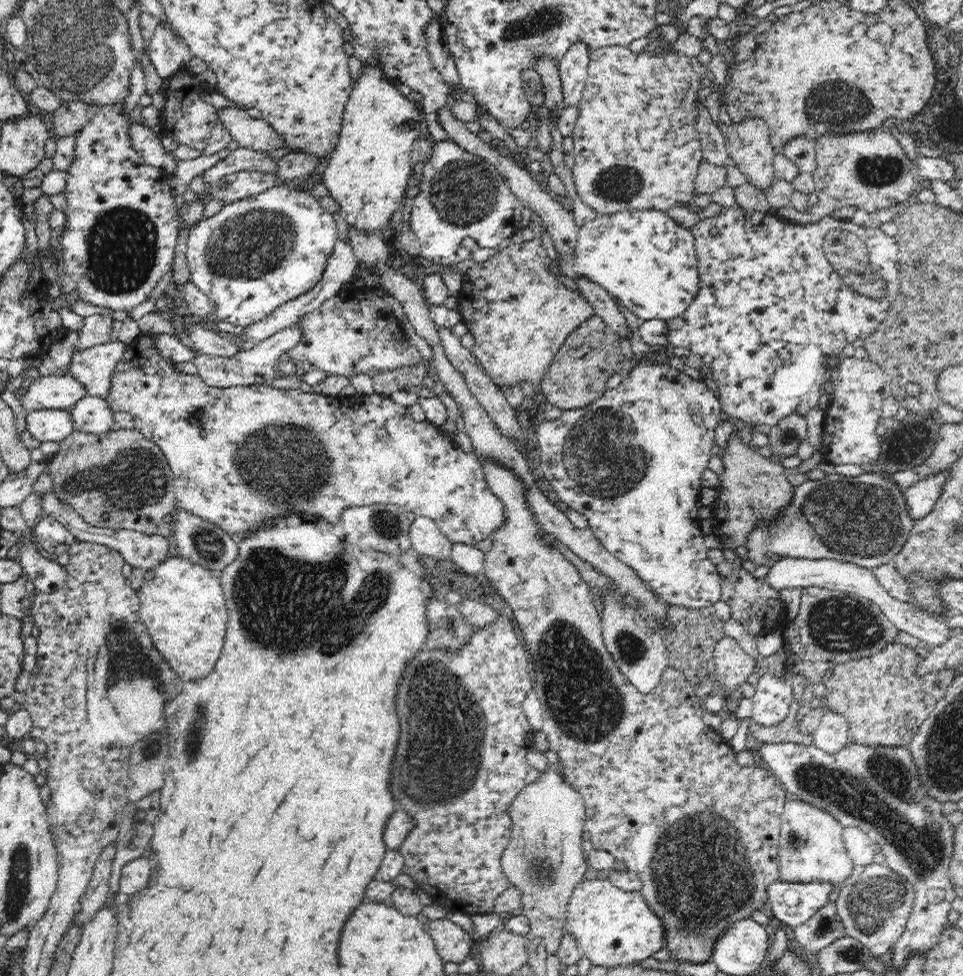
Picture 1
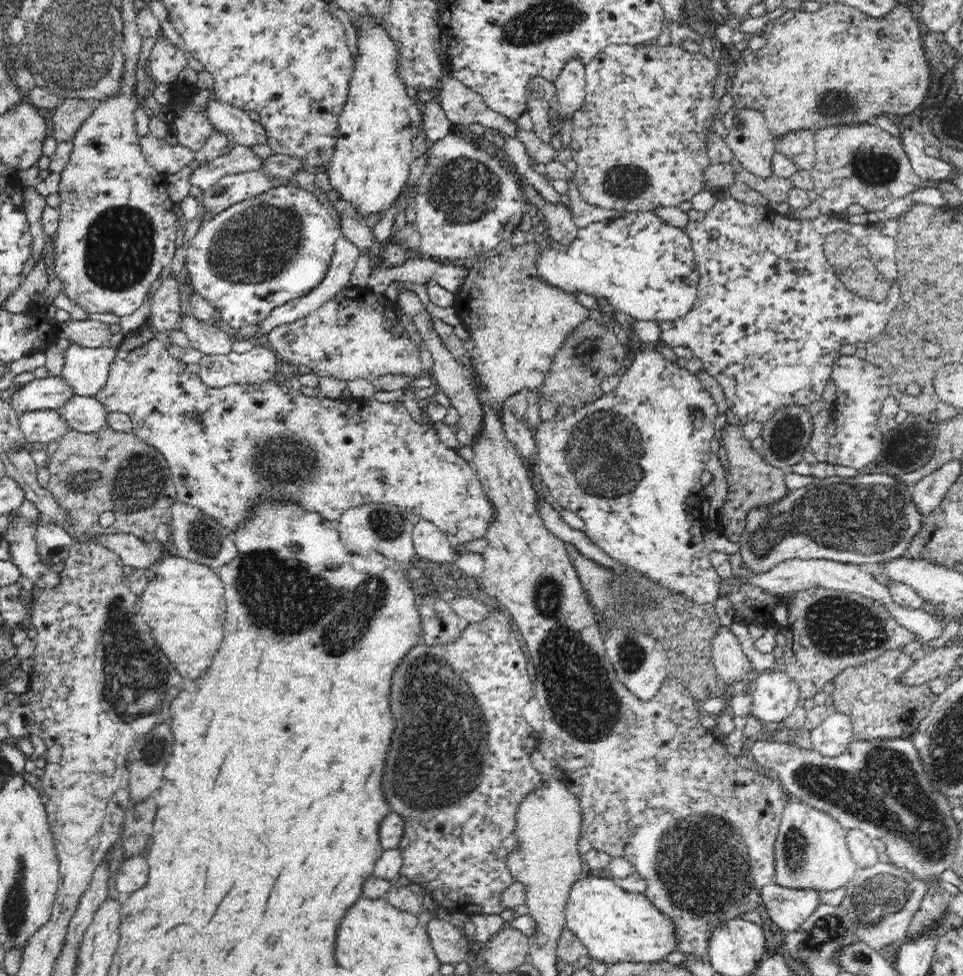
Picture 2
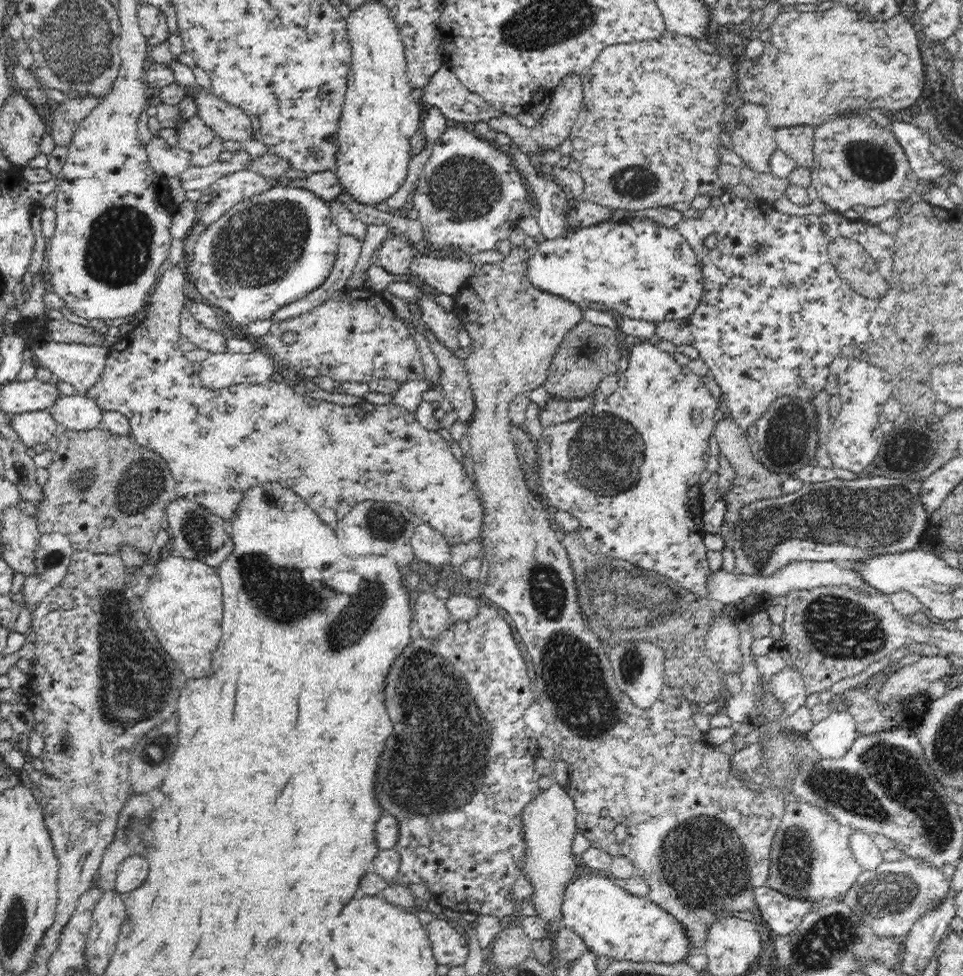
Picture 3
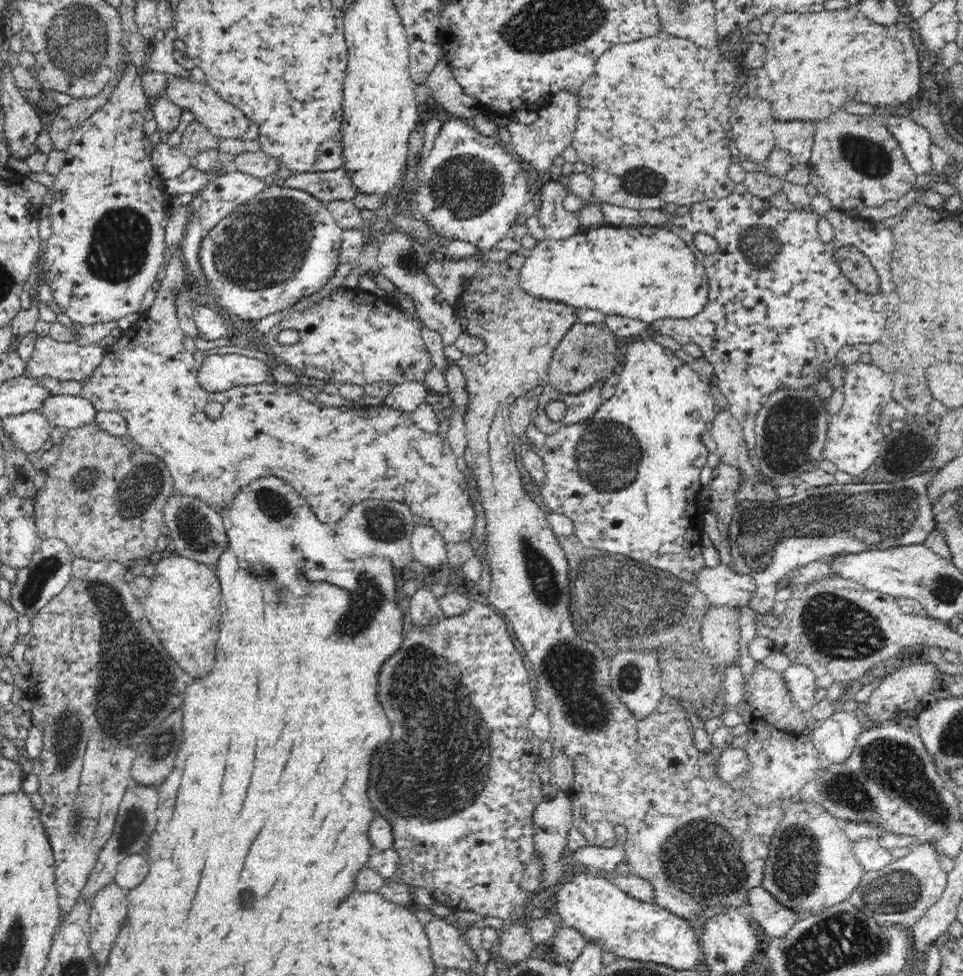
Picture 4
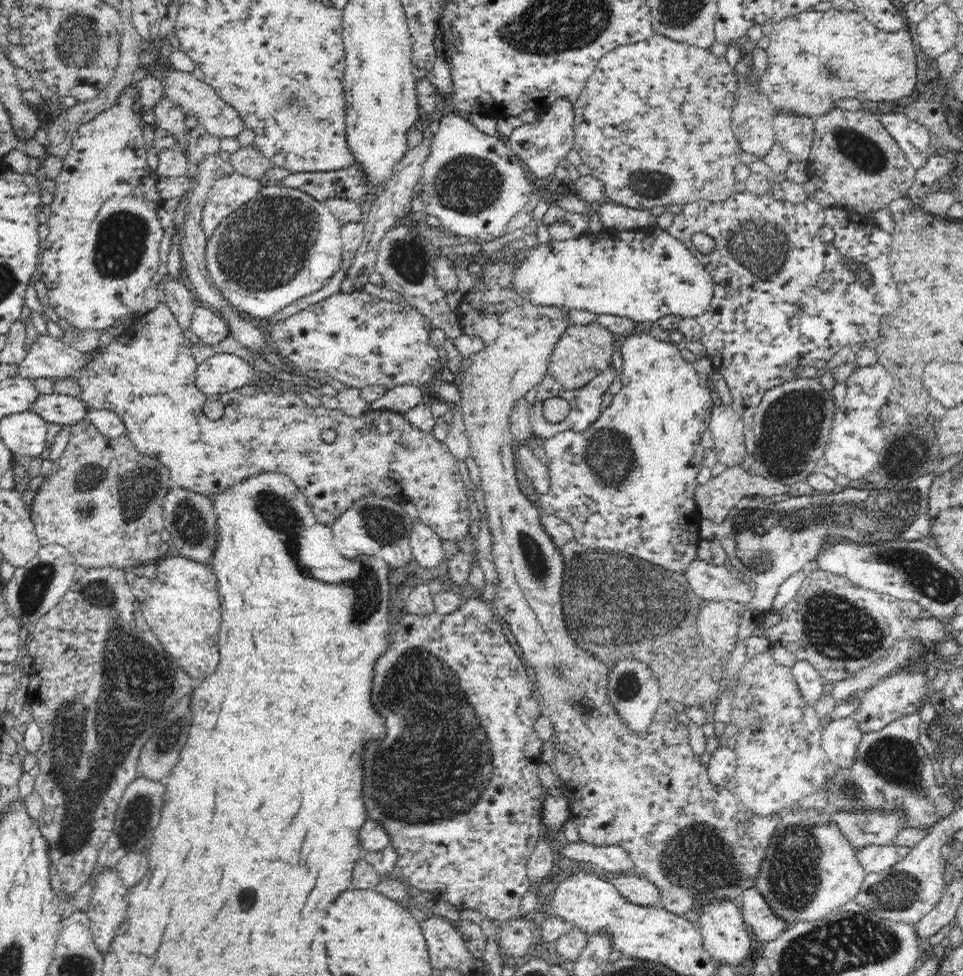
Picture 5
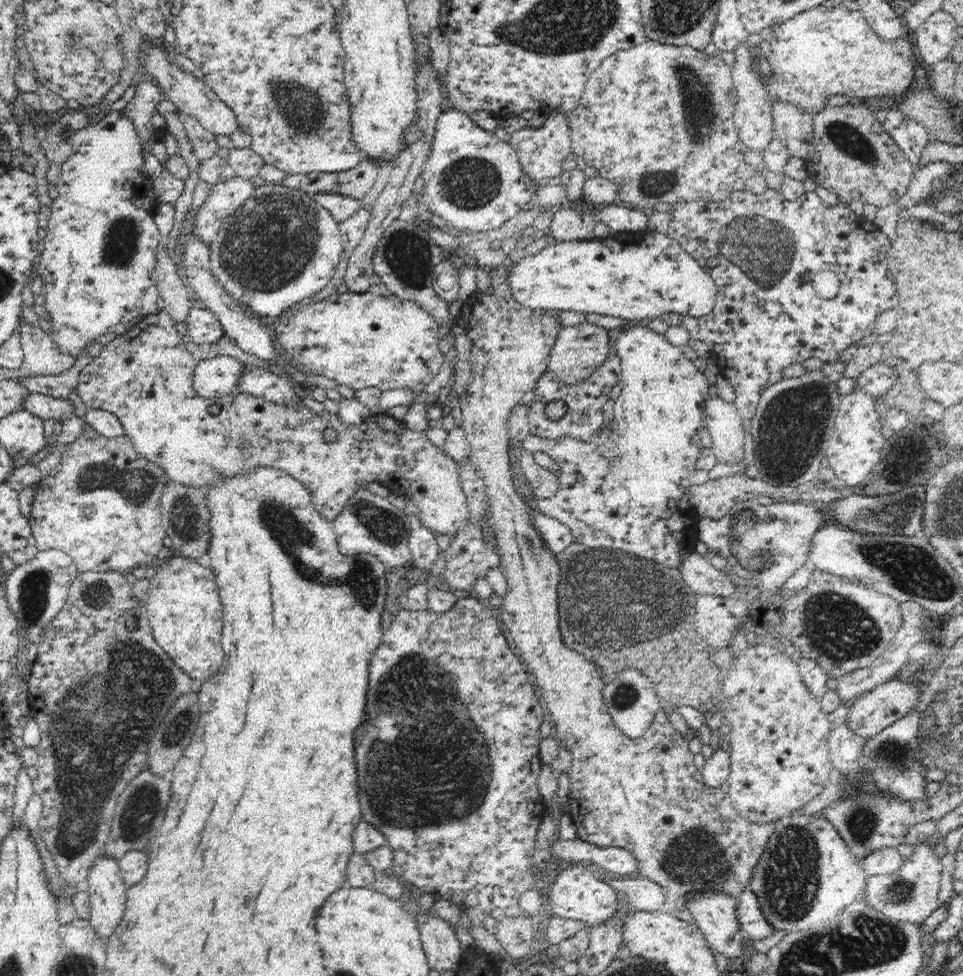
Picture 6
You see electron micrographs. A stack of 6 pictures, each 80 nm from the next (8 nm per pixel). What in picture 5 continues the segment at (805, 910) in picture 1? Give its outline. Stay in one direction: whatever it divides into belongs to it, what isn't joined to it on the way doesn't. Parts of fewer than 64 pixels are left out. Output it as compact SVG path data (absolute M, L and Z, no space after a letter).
M756 887L743 890L739 906L744 923L750 927L750 934L756 945L779 938L788 928L786 922L779 920L773 914Z

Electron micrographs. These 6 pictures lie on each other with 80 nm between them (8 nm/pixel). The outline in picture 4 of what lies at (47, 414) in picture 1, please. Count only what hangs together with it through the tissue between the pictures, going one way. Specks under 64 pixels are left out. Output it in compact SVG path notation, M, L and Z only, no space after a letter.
M29 411L2 419L3 434L9 436L15 448L22 450L27 455L43 448L46 440L50 437L51 426L49 421L38 411Z

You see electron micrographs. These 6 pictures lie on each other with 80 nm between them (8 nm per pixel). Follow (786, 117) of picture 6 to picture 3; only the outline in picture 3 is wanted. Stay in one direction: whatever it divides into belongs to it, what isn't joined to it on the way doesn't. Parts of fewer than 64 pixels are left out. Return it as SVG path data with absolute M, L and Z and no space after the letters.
M810 124L775 129L777 148L794 159L796 166L812 167L815 127Z

